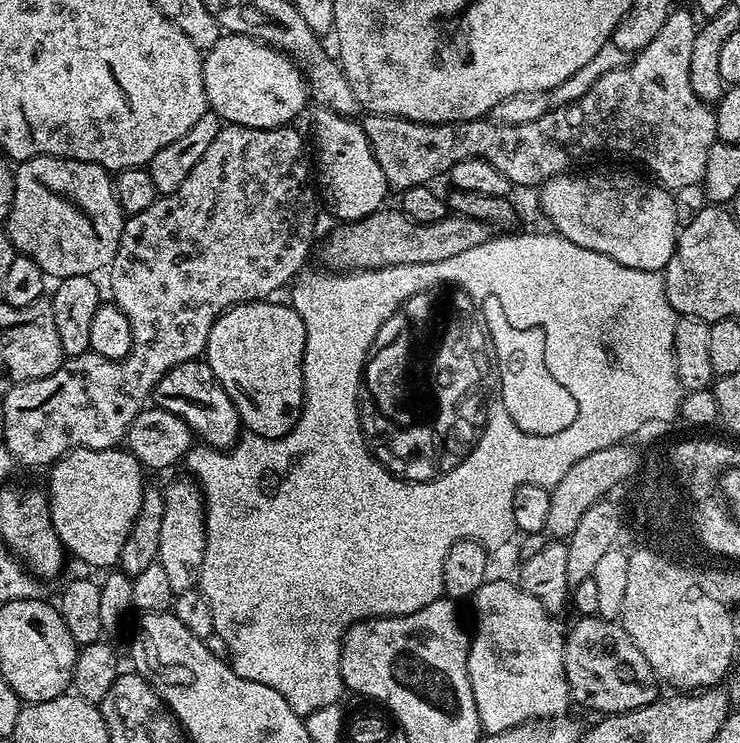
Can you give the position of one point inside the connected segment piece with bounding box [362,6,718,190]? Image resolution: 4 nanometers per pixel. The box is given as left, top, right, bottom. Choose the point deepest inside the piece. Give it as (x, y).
(647, 111)

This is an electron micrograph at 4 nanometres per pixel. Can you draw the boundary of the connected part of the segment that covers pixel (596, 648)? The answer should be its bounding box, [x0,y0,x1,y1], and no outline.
[564,616,661,716]

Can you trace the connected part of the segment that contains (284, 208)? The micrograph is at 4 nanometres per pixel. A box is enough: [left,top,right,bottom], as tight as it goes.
[2,124,318,468]

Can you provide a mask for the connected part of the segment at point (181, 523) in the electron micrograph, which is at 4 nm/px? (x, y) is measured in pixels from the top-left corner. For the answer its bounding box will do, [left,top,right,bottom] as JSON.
[156,479,206,593]

